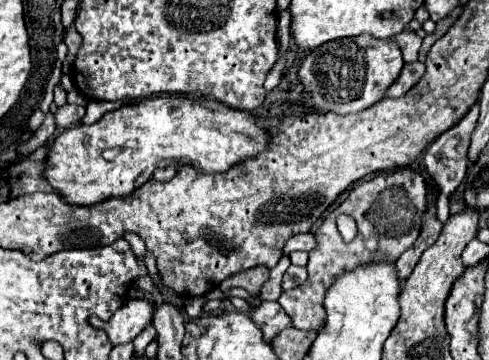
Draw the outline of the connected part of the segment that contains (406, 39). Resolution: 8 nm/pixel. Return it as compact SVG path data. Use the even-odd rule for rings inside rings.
M404 29L404 33L396 33L396 37L392 37L392 39L400 45L402 57L404 57L406 63L412 63L412 61L418 59L418 51L420 51L422 39L420 39L416 33Z

